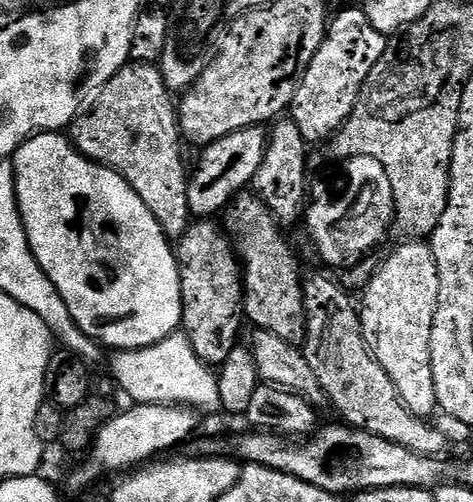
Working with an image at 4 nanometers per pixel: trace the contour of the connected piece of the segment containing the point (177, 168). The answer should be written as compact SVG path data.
M130 61L97 90L71 124L72 142L78 151L97 163L118 171L160 221L165 236L176 241L187 233L190 168L181 156L183 136L179 107L169 90L160 66Z

